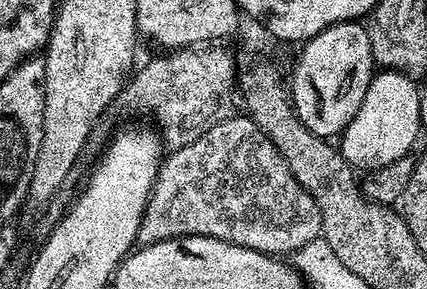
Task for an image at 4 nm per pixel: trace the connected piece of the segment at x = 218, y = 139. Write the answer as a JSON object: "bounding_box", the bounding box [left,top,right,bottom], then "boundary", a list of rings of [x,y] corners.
{"bounding_box":[140,114,323,258],"boundary":[[[246,114],[234,116],[220,119],[219,124],[205,130],[197,142],[189,142],[189,146],[172,151],[171,157],[168,155],[160,163],[159,174],[141,218],[140,245],[165,242],[178,236],[208,236],[279,258],[284,255],[282,252],[294,254],[301,246],[320,239],[323,227],[317,202],[305,191],[301,182],[293,178],[277,146],[273,146],[251,117]]]}

